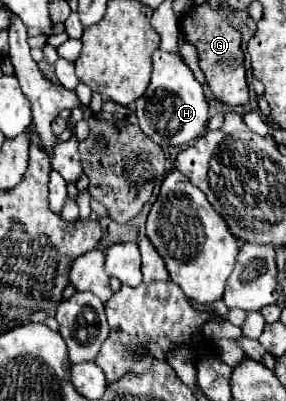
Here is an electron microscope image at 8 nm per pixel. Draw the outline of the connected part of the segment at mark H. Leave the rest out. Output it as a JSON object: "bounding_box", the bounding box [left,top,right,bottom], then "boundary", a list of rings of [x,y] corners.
{"bounding_box":[136,50,210,146],"boundary":[[[156,50],[152,54],[152,62],[154,72],[150,86],[146,94],[136,100],[136,114],[142,132],[160,146],[184,146],[198,140],[198,136],[202,136],[206,130],[210,118],[210,104],[202,92],[202,84],[194,78],[186,62],[174,52]]]}

